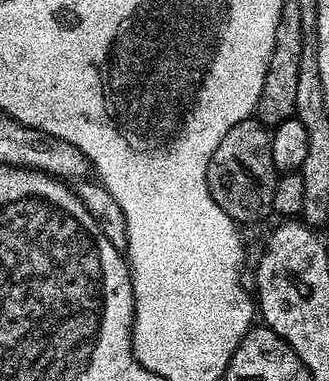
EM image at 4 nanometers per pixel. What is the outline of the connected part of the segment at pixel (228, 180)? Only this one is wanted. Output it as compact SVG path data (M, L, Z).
M260 120L235 123L215 147L207 167L207 187L211 199L235 222L261 221L273 213L275 183L279 174L271 159L271 133Z

